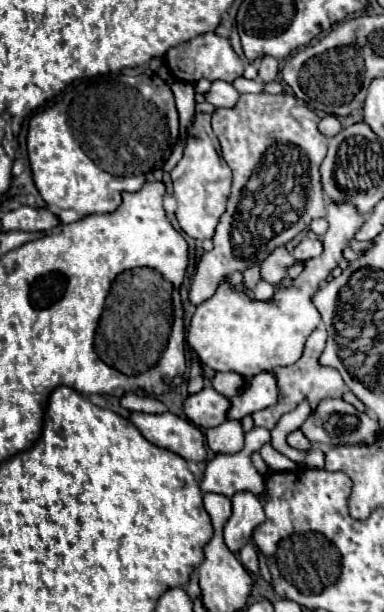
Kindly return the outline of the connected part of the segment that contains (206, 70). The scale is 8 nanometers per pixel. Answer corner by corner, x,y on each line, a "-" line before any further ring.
203,33
187,43
181,43
173,49
167,51
165,55
167,59
167,65
171,69
171,73
181,79
181,81
187,81
187,83
195,83
199,81
201,77
209,79
209,81
215,81
215,79
221,79
221,81
235,81
237,77
243,75
243,61
239,59
239,55
233,51
229,39
225,37
219,37
215,33

